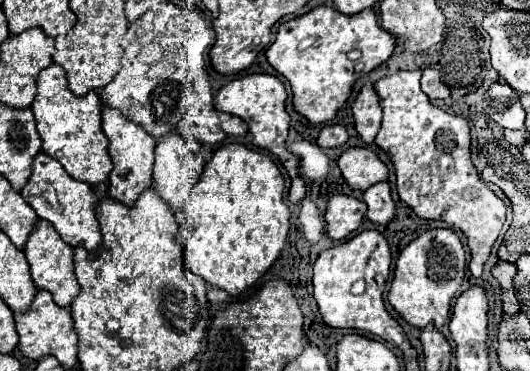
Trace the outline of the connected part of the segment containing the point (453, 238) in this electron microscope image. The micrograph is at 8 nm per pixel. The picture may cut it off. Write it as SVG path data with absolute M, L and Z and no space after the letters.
M431 229L413 239L401 253L395 263L395 277L391 283L391 291L387 295L393 309L411 325L425 327L427 323L435 323L437 329L445 325L451 311L451 301L461 293L461 283L465 279L465 251L461 239L453 229Z

